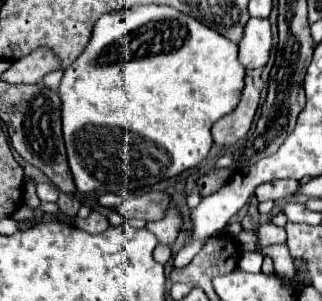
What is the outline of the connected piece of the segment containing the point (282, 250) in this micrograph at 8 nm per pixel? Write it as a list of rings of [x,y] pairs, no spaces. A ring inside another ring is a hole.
[[[286,244],[268,246],[266,250],[260,250],[260,252],[272,256],[276,274],[282,274],[282,276],[286,276],[288,280],[294,280],[296,270],[294,270],[294,264],[292,264],[292,258],[290,258],[290,252],[288,252],[288,246],[286,246]]]

